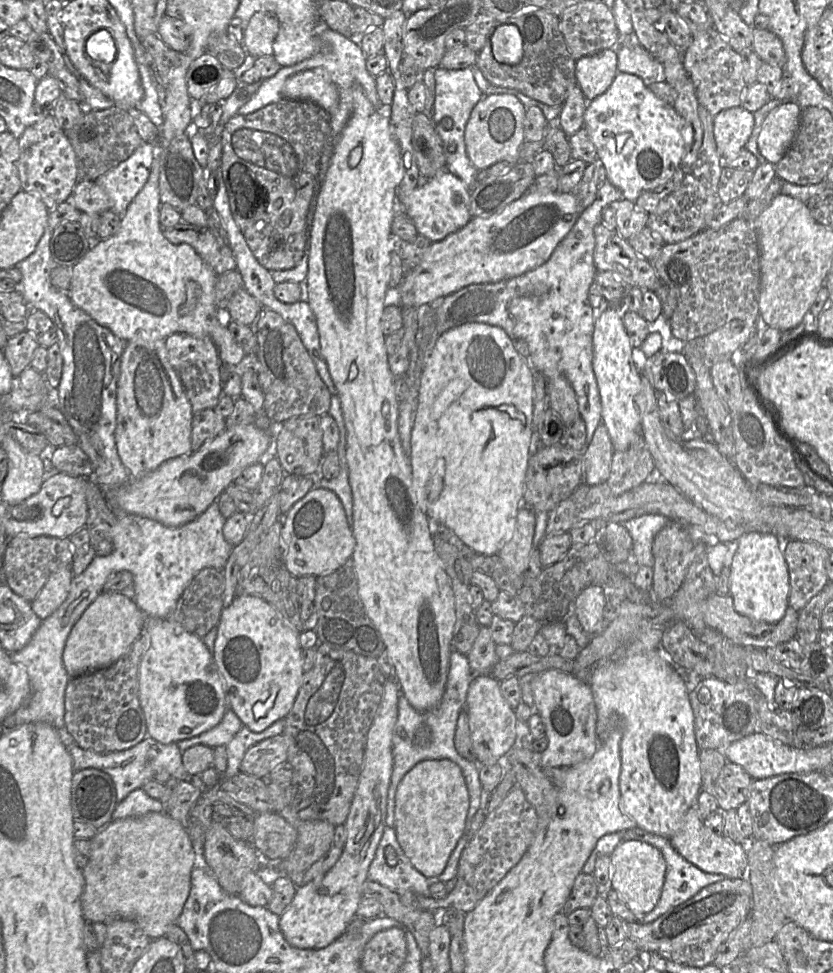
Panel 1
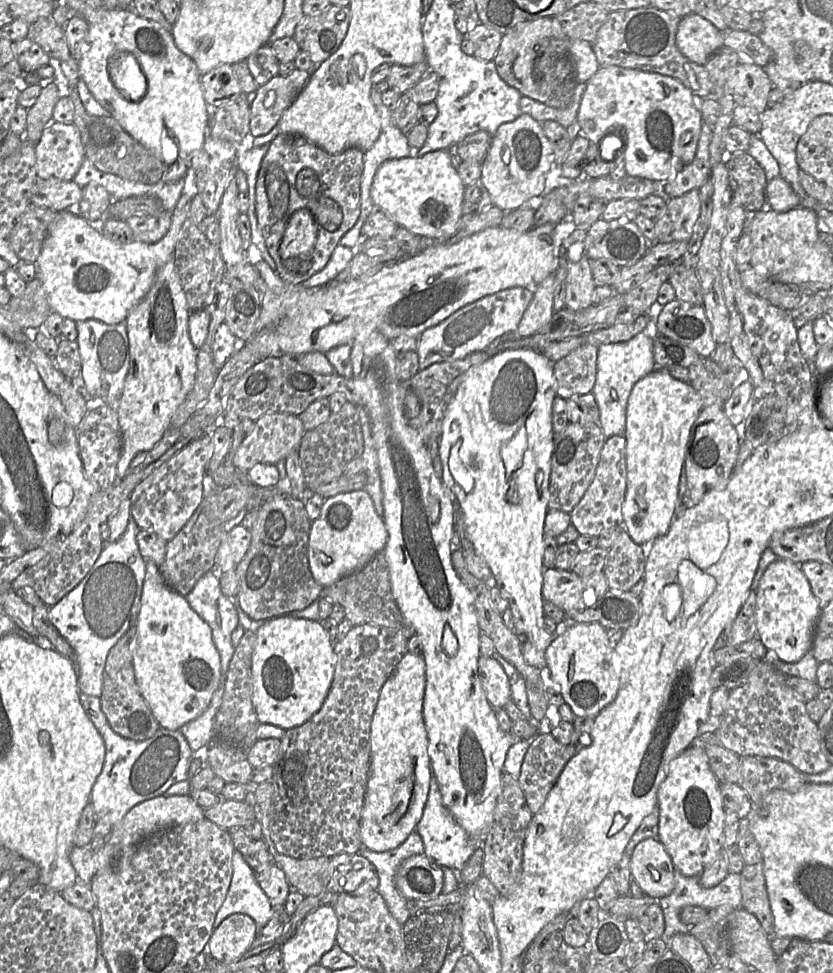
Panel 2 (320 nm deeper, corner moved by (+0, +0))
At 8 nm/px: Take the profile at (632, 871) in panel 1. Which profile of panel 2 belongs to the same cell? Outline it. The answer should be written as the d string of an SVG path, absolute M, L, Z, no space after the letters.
M657 838L640 841L630 857L633 880L644 894L659 900L675 887L675 868L671 857Z

